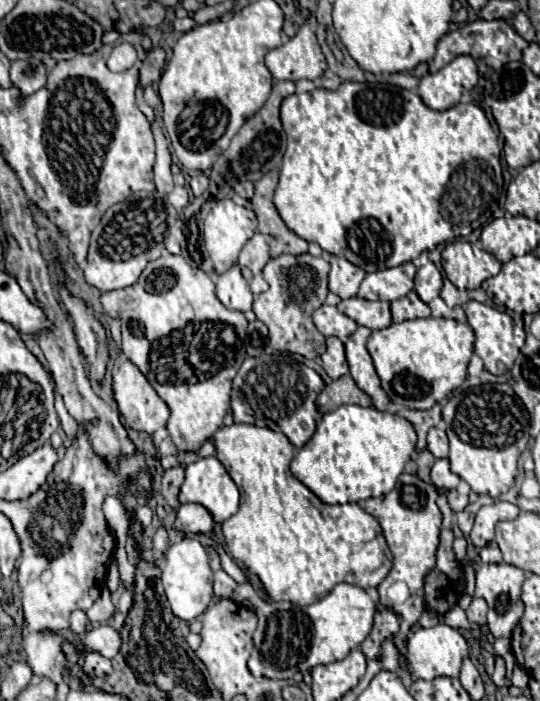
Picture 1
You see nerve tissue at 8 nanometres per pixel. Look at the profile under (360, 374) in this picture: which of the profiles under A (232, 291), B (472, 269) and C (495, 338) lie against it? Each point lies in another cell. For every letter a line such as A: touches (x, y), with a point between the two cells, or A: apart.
A: apart
B: apart
C: apart

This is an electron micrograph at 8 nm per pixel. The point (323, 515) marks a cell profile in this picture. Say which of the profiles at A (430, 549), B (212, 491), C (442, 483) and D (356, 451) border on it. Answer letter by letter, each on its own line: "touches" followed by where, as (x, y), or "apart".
A: touches (384, 539)
B: touches (234, 483)
C: apart
D: touches (312, 491)

